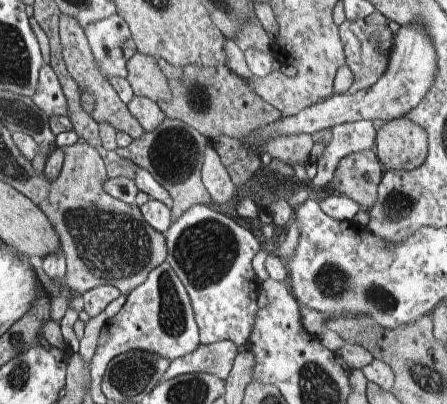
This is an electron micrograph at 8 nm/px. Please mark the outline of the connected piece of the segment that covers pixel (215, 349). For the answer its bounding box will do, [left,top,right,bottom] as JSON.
[159,340,239,383]

